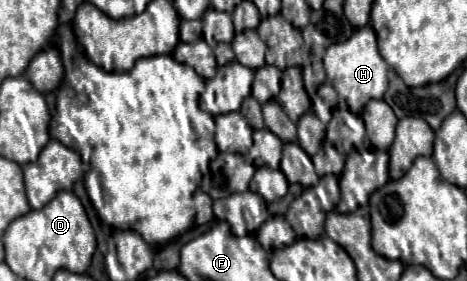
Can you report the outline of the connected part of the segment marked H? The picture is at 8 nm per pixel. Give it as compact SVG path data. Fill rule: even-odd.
M369 24L359 28L349 40L329 46L325 56L323 56L323 66L325 66L325 72L327 72L327 82L325 80L323 84L331 84L337 90L337 105L332 111L332 115L335 110L343 109L351 110L351 113L355 112L355 115L361 116L361 113L359 113L361 108L373 98L383 98L383 94L389 86L389 78L387 78L389 66L377 50L377 36L375 36L375 30ZM338 94L341 98L345 98L345 102L349 104L349 109Z

